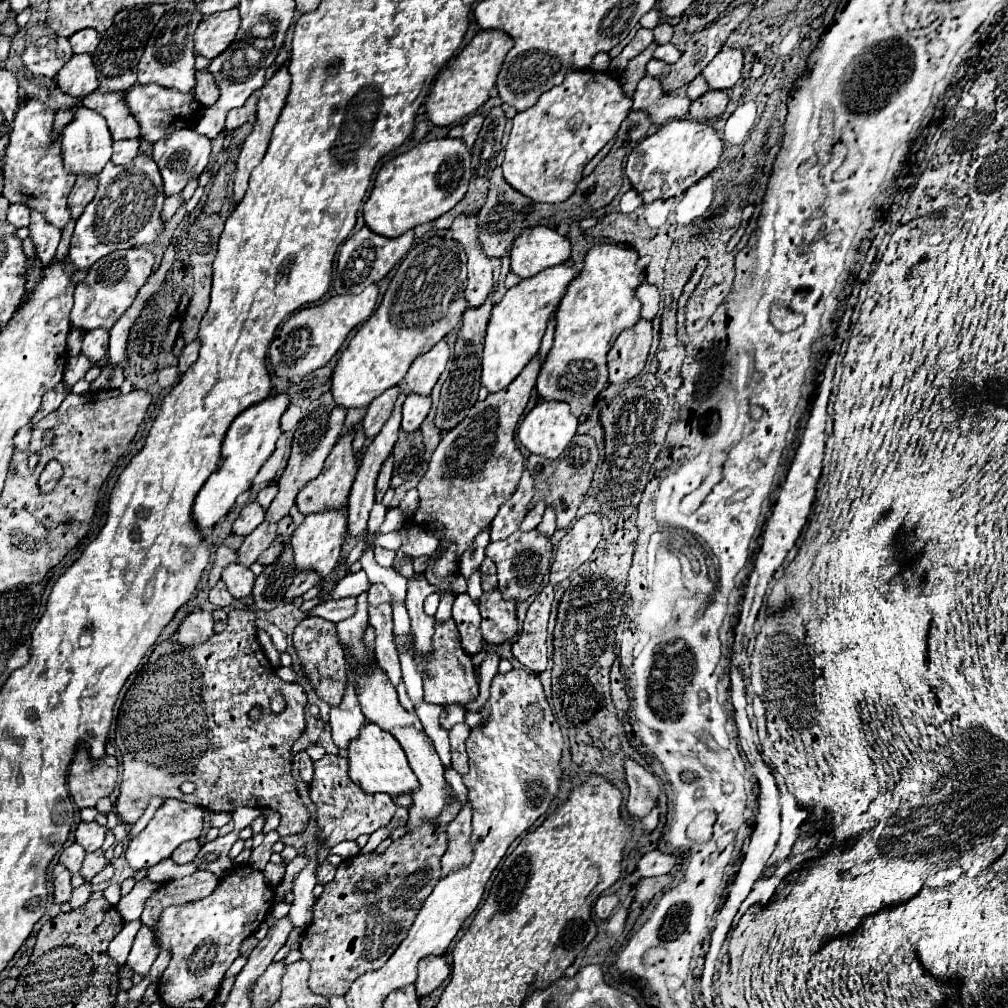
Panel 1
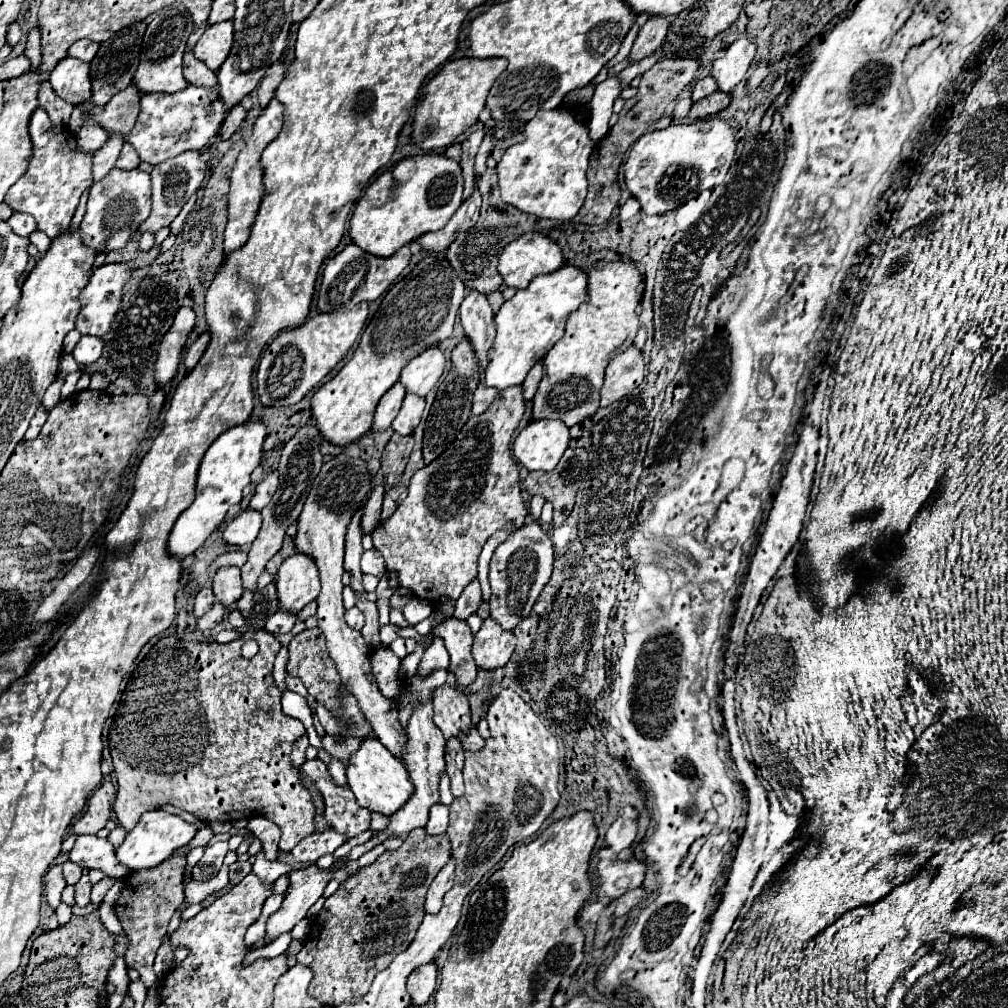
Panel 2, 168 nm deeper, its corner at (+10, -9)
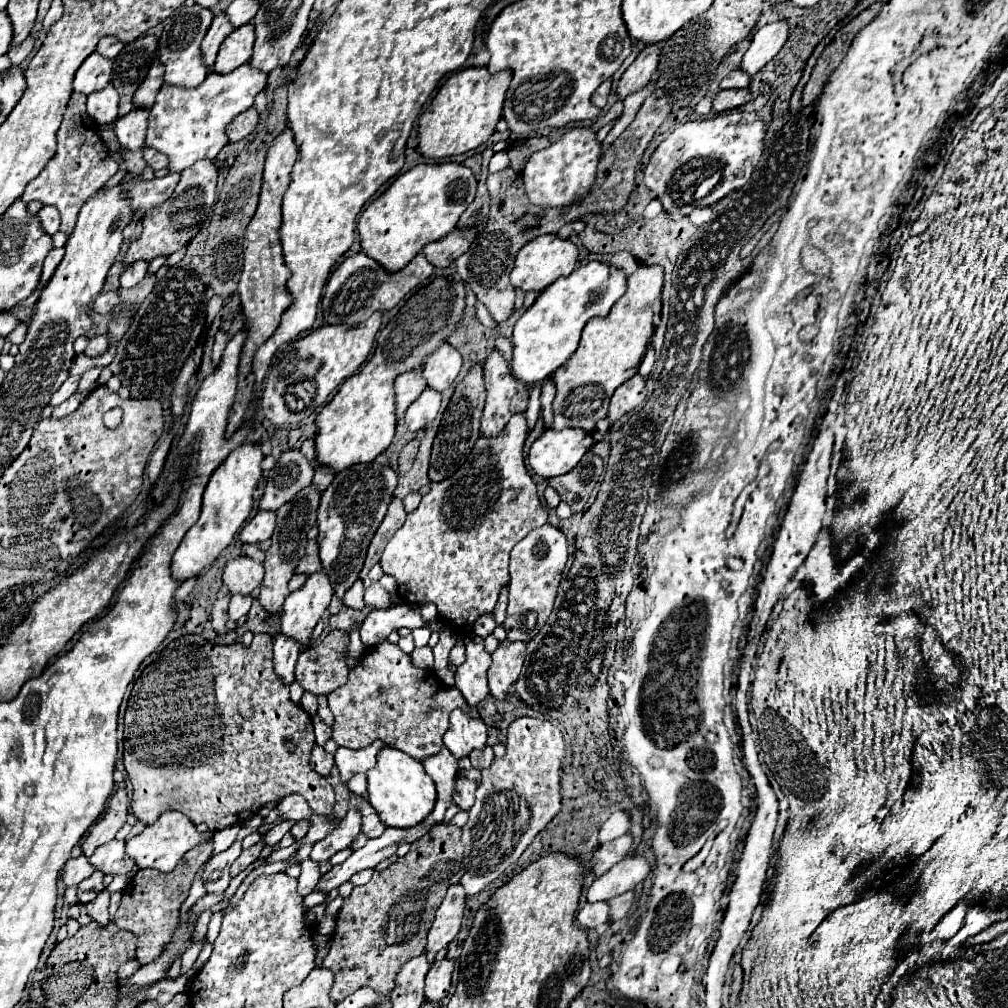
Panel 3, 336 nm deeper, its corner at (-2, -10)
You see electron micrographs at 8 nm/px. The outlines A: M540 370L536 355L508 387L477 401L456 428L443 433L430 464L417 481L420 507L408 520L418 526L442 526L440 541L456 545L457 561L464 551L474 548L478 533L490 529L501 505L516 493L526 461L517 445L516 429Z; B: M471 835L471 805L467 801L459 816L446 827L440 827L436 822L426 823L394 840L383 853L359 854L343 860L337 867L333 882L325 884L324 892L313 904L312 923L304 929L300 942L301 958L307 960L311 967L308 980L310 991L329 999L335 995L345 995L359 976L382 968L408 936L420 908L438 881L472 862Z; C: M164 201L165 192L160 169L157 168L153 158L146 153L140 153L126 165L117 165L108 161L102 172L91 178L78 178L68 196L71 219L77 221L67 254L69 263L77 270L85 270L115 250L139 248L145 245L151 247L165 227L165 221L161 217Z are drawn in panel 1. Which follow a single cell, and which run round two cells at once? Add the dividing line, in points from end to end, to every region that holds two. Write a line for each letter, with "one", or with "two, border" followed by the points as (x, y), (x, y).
A: one
B: two, border (445, 827), (444, 833), (448, 839), (447, 847), (440, 859), (440, 873), (443, 876)
C: two, border (99, 173), (96, 191), (77, 217), (77, 221)

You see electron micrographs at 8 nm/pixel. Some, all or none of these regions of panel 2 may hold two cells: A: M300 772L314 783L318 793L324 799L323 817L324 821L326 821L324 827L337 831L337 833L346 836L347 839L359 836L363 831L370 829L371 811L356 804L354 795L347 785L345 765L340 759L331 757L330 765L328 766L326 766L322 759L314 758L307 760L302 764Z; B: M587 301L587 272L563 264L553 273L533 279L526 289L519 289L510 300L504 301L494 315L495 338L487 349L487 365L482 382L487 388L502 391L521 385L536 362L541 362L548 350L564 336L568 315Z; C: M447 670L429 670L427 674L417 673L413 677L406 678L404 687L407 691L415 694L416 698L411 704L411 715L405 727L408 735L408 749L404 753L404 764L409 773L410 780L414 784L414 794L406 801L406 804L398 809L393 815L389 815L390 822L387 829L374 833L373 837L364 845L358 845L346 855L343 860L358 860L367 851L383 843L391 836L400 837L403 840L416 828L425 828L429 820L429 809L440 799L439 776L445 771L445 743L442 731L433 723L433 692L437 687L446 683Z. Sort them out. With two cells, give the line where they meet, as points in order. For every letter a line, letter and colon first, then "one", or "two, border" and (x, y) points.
A: two, border (327, 766), (330, 777), (336, 783), (340, 785), (346, 784)
B: one
C: one

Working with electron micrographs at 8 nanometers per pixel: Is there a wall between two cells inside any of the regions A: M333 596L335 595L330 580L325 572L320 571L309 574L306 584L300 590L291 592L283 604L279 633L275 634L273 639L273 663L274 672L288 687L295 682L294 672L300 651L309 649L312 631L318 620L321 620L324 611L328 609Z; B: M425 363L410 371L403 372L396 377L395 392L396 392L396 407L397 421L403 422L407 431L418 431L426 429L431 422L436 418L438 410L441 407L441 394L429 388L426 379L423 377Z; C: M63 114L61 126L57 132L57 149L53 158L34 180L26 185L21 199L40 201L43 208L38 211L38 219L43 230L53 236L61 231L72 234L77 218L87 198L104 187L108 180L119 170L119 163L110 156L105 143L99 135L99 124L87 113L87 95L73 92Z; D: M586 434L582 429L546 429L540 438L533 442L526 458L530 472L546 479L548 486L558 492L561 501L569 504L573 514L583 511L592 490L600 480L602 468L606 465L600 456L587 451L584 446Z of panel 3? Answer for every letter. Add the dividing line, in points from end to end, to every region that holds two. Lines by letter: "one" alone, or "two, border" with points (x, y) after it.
A: two, border (278, 634), (288, 637), (300, 650)
B: two, border (426, 384), (423, 390), (407, 406), (403, 422)
C: two, border (43, 205), (52, 205), (59, 212), (59, 230)
D: two, border (587, 451), (567, 473), (550, 477), (547, 480)

